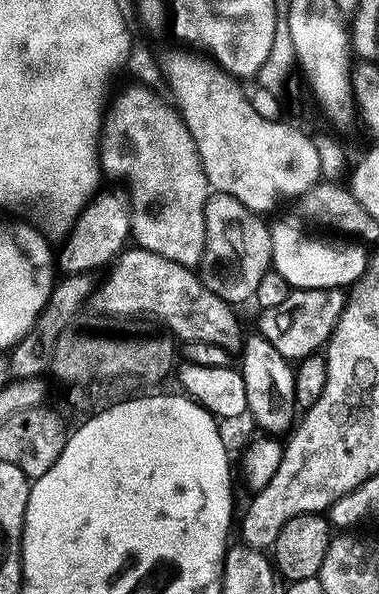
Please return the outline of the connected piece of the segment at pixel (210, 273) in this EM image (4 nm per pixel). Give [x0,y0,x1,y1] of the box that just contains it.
[197,193,272,305]

